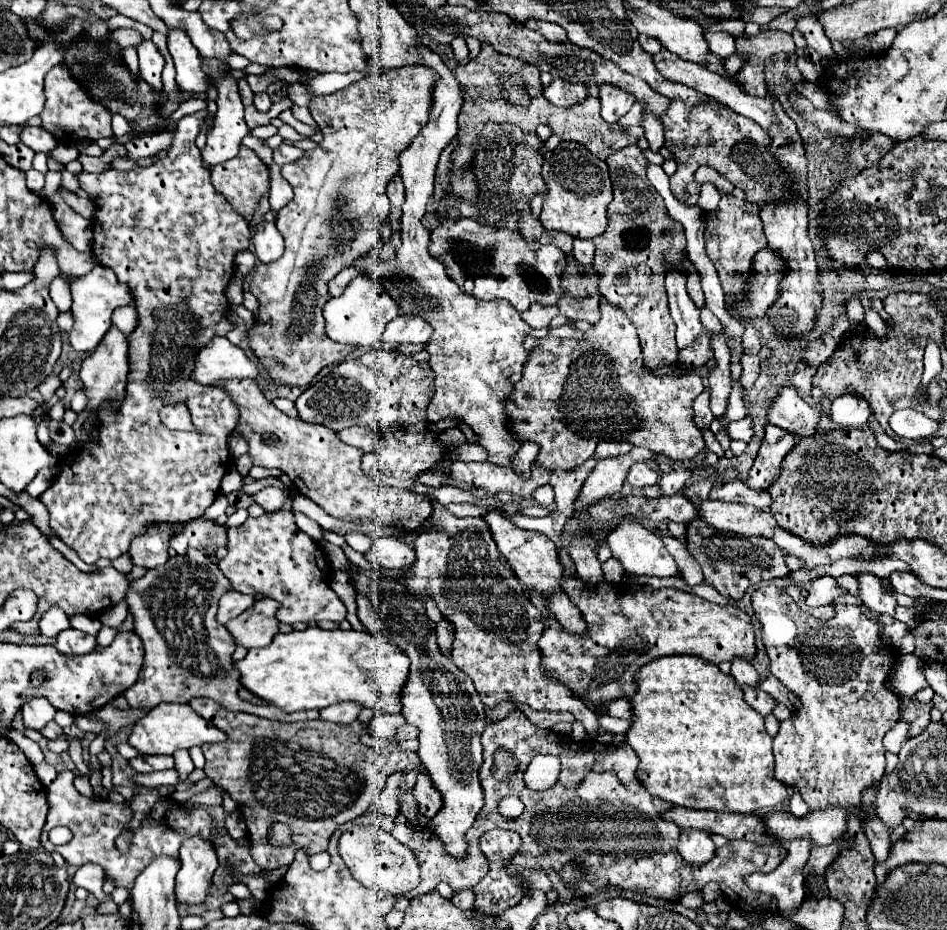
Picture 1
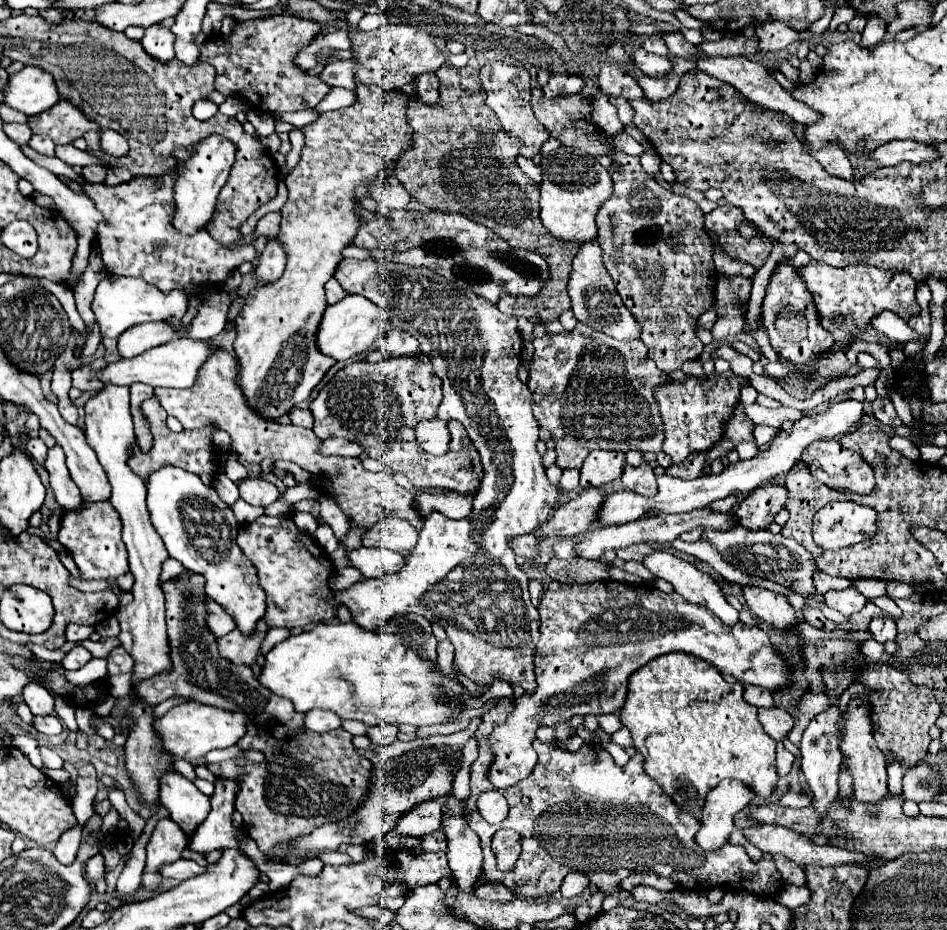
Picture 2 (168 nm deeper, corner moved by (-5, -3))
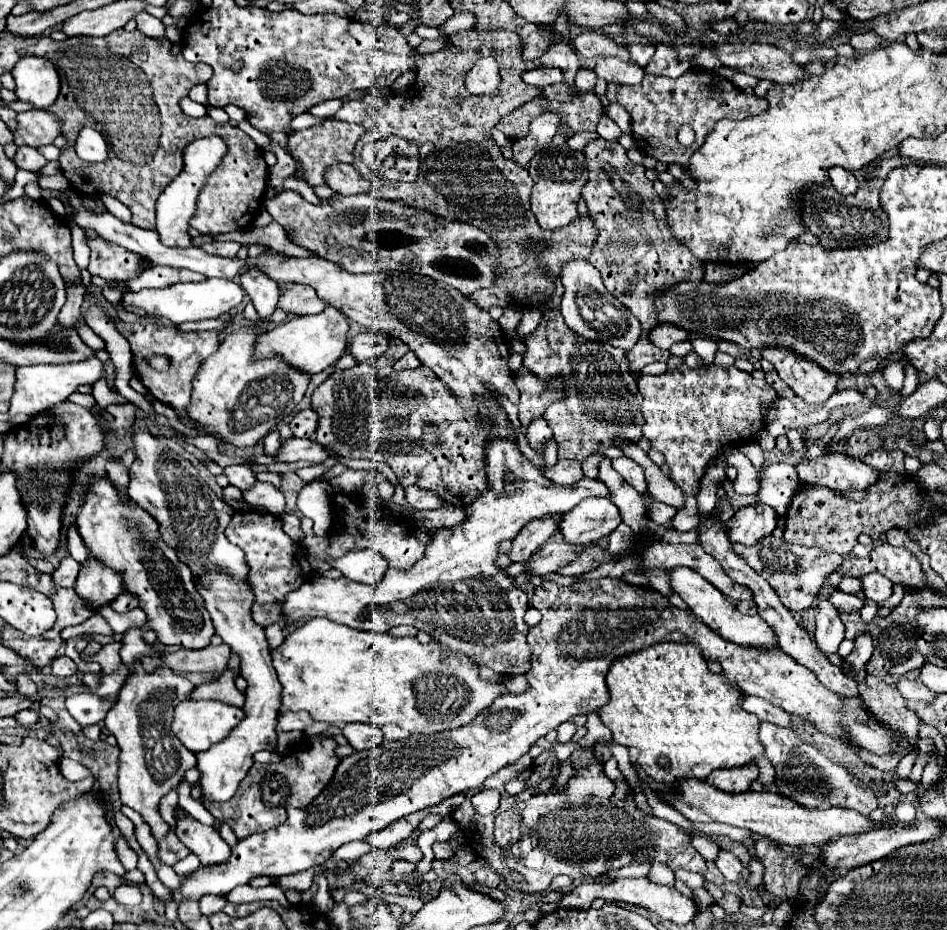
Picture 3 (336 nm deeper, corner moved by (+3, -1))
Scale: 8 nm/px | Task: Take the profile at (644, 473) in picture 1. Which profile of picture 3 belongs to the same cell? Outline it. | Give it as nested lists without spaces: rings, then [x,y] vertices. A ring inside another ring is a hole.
[[[621,456],[621,458],[611,460],[611,464],[613,464],[613,468],[615,468],[639,494],[645,494],[645,492],[647,492],[647,482],[645,482],[645,476],[643,476],[643,468],[641,468],[635,460],[631,460],[631,458],[627,458],[627,456]]]

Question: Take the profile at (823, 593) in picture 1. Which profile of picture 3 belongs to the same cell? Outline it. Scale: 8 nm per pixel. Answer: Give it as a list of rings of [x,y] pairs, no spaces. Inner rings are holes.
[[[833,590],[829,594],[829,602],[839,610],[839,612],[853,612],[853,610],[861,610],[865,606],[865,600],[857,598],[855,594],[845,594],[841,590]]]

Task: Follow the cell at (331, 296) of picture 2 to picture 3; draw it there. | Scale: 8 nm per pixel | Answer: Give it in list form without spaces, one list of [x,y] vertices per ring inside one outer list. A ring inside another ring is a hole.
[[[285,284],[281,286],[279,308],[293,314],[317,314],[327,306],[323,298],[315,294],[315,288],[303,284]]]

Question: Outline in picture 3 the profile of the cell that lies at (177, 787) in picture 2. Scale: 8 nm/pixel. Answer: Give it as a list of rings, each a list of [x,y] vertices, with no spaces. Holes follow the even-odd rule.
[[[185,814],[183,818],[177,816],[177,828],[175,834],[177,838],[193,852],[199,856],[201,864],[209,862],[225,862],[227,854],[231,854],[229,844],[219,836],[219,830],[205,826],[197,822],[193,816]]]

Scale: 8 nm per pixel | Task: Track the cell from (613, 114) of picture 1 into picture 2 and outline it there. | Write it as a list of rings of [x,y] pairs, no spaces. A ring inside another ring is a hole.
[[[603,64],[597,84],[605,96],[623,96],[627,100],[643,96],[637,80],[619,64]]]

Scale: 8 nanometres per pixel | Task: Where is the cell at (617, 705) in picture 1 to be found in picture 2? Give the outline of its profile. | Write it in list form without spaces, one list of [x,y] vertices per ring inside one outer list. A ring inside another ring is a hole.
[[[607,714],[607,716],[599,716],[597,718],[597,724],[599,724],[599,730],[607,732],[607,734],[613,734],[621,728],[621,720],[617,714]]]

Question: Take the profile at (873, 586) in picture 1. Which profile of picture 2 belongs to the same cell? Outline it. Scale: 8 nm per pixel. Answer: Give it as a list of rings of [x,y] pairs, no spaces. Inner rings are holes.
[[[875,616],[873,622],[869,624],[869,632],[873,634],[873,640],[877,640],[879,644],[885,644],[889,640],[895,640],[897,628],[895,622],[887,616]]]

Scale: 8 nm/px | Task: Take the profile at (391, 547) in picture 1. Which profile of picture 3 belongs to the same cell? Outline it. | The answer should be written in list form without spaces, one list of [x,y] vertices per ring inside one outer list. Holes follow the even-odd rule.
[[[361,548],[361,550],[351,550],[341,558],[333,560],[333,568],[337,568],[343,576],[355,582],[379,584],[387,570],[387,562],[375,550]]]

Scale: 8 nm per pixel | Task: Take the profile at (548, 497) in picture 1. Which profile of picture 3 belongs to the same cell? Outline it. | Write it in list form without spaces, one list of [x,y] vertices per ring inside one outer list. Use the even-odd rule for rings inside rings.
[[[535,418],[529,426],[527,426],[527,440],[529,440],[529,446],[539,454],[543,456],[543,444],[547,444],[547,440],[551,438],[551,430],[547,426],[547,422],[543,418]]]

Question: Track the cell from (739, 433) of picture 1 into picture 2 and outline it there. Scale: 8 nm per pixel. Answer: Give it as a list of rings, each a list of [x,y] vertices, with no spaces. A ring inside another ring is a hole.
[[[755,426],[755,444],[763,446],[767,442],[771,442],[771,438],[775,438],[777,430],[771,426]]]

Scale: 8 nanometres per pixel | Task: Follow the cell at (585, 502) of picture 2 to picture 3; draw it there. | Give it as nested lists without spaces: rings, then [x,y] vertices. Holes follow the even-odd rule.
[[[547,514],[545,518],[531,520],[519,532],[519,538],[513,540],[513,548],[509,552],[511,560],[513,562],[529,560],[529,556],[537,552],[539,546],[543,546],[543,542],[547,542],[551,536],[559,532],[559,522],[561,522],[561,514]]]

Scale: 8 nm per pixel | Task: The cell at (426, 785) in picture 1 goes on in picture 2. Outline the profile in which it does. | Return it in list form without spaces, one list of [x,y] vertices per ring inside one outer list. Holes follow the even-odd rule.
[[[429,800],[427,804],[415,806],[411,812],[399,818],[395,832],[403,836],[425,836],[439,830],[441,826],[441,800]]]

